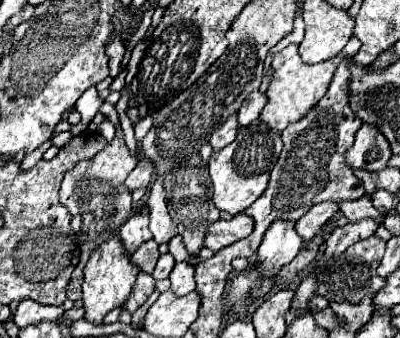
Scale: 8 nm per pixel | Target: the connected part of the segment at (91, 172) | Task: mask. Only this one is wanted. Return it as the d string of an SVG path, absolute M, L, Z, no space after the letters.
M116 129L116 137L110 145L106 145L96 157L88 161L80 161L68 175L64 175L62 187L60 187L60 203L70 211L72 215L72 231L76 235L76 241L82 241L80 249L80 261L72 271L72 279L68 283L68 299L76 301L82 295L82 277L84 277L84 265L90 259L90 253L110 237L118 233L122 223L130 217L130 191L124 187L124 179L128 173L136 167L138 159L130 155L128 147L124 145L122 129Z

